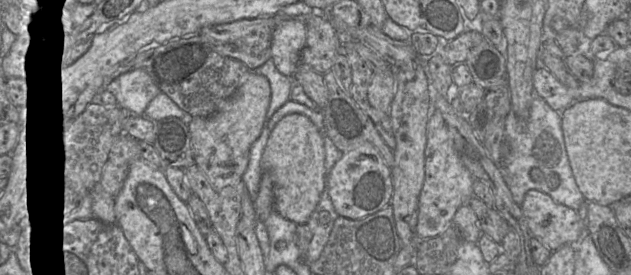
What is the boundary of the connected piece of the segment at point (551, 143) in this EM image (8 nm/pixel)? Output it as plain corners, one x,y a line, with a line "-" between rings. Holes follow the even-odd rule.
534,94
530,108
530,116
527,121
521,120
513,110
507,115
504,138
500,149
500,169
505,182
512,193
514,201
519,205
522,204
525,194
529,190
539,190
546,193
555,202
574,210
578,210
584,202
588,202
580,191
570,166
564,143
561,114
560,112
552,109
538,94
-
533,168
539,168
542,171
542,181
535,181
532,179
530,172
-
555,174
558,175
560,184
556,189
551,189
548,186
548,179

